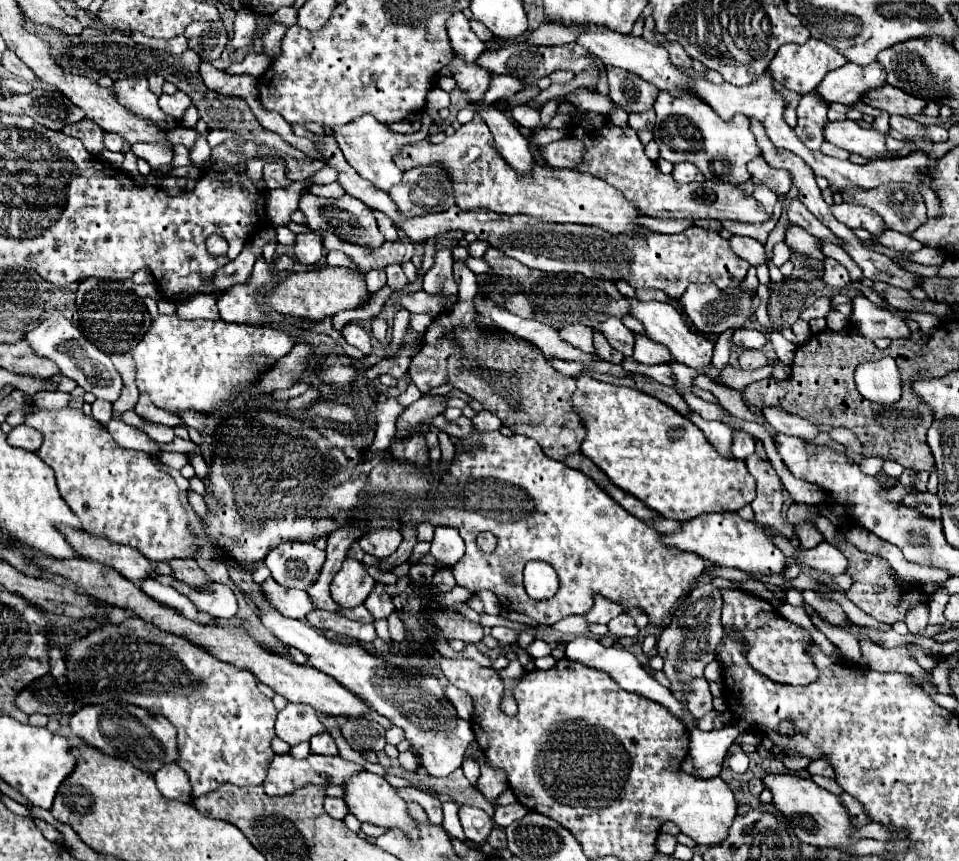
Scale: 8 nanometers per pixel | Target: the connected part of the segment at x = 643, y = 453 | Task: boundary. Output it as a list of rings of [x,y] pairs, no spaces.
[[[580,376],[576,382],[578,388],[572,394],[572,404],[576,406],[588,430],[588,436],[582,442],[584,456],[588,456],[598,468],[602,468],[618,488],[642,500],[662,518],[686,522],[708,512],[734,512],[754,500],[756,484],[746,468],[746,462],[736,460],[734,456],[724,458],[704,438],[704,434],[700,434],[700,428],[684,418],[680,412],[672,410],[672,406],[666,406],[664,402],[636,388],[604,384],[588,376]]]

